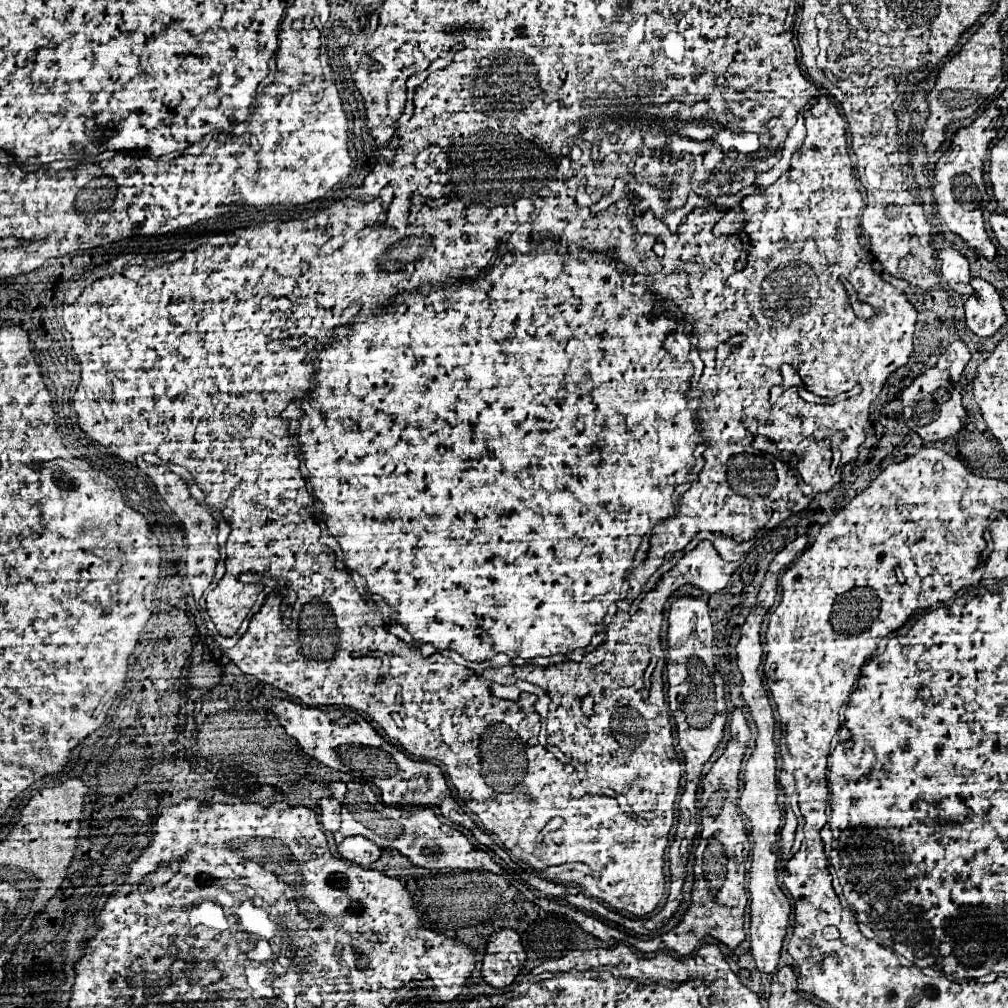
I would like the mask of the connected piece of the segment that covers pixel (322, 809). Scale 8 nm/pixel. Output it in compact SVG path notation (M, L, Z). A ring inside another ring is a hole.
M323 797L317 801L319 805L319 817L321 817L321 823L327 831L335 833L339 829L339 823L341 823L341 817L339 817L339 801L333 799L333 797Z

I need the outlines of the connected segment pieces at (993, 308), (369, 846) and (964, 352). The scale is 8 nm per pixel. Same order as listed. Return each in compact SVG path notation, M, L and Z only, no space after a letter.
M973 279L971 285L975 293L965 301L967 327L979 337L993 337L1007 323L1001 299L995 287L983 279Z
M347 837L343 839L343 843L339 843L339 853L347 861L369 865L379 859L381 849L365 837Z
M953 341L953 343L949 343L949 345L943 349L943 353L937 357L935 367L949 371L951 383L957 383L957 381L961 379L965 367L967 367L967 363L969 363L969 359L971 359L971 353L969 353L967 345L965 345L963 341Z

